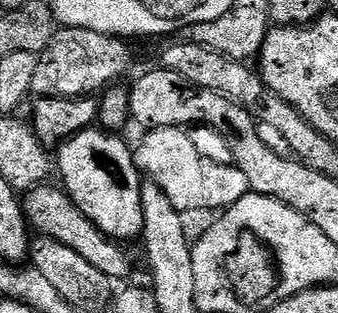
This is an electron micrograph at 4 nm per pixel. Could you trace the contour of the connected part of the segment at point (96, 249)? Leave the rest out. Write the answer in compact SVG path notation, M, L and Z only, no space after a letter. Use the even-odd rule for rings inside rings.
M40 186L32 188L30 192L22 197L21 203L23 213L27 216L28 225L40 237L56 240L81 254L85 262L97 266L101 274L110 276L112 281L119 282L122 276L127 276L131 272L131 256L126 252L122 243L116 242L110 236L106 236L85 214L81 214L79 207L72 202L62 187Z

